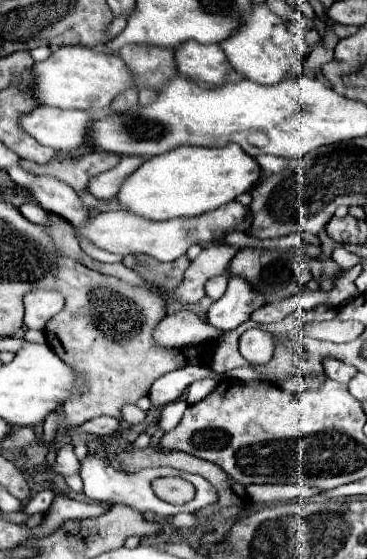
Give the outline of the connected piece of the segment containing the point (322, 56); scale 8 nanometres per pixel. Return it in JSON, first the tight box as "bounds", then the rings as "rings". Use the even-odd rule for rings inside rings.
{"bounds":[306,42,334,70],"rings":[[[318,42],[318,44],[312,48],[312,52],[310,52],[308,60],[306,60],[306,68],[308,68],[308,70],[314,70],[314,68],[322,66],[324,62],[328,62],[328,60],[334,60],[333,55],[333,51],[324,50],[322,42]]]}

